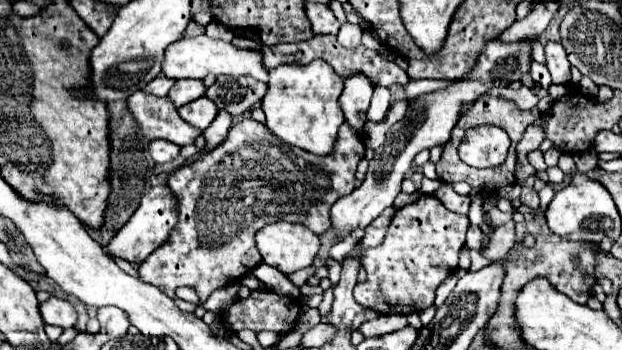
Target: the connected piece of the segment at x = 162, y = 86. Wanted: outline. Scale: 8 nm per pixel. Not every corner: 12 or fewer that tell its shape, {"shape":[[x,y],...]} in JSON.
{"shape":[[157,76],[145,90],[167,96],[175,80]]}

